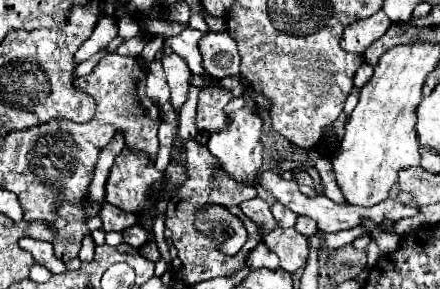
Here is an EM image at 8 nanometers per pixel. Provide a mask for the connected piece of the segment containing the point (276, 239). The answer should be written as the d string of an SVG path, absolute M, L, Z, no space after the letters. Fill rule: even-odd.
M275 227L267 237L265 245L281 259L281 269L293 273L299 267L305 267L307 261L307 237L297 229Z

